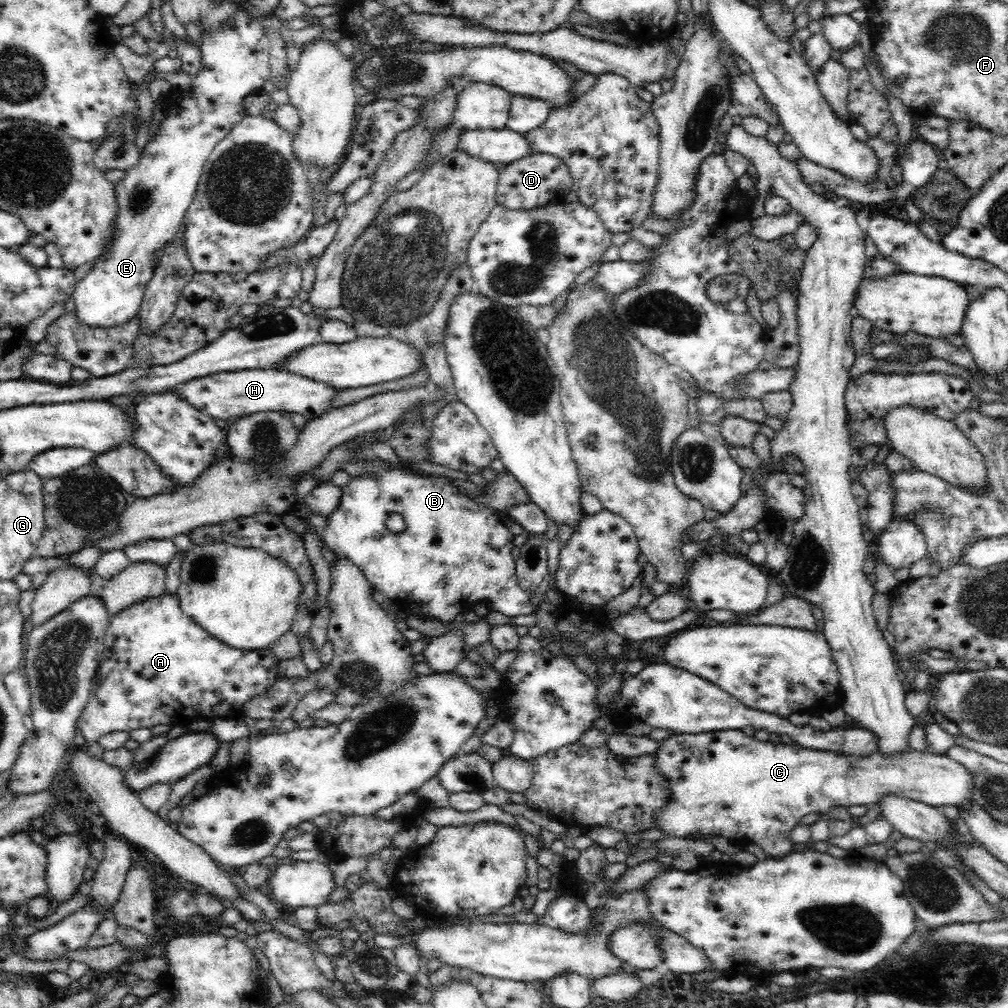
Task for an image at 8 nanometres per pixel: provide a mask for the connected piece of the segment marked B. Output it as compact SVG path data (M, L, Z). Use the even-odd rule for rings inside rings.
M388 470L388 472L382 472L380 476L362 476L362 478L352 478L352 482L341 488L341 502L336 512L332 516L328 517L328 526L325 527L324 533L321 538L324 543L324 547L329 551L334 552L336 556L343 556L346 560L351 560L363 572L366 580L373 586L374 591L377 594L382 594L388 599L393 599L396 602L402 600L410 606L412 612L416 612L418 617L420 616L432 616L436 618L438 622L448 626L448 622L454 622L452 618L456 614L462 614L462 608L466 606L474 606L478 602L492 602L492 608L498 610L500 614L510 617L518 617L520 615L532 615L537 614L539 608L534 608L530 602L530 596L527 591L522 590L521 586L518 586L519 578L516 578L517 562L514 562L512 558L512 549L515 547L513 541L515 536L508 531L508 528L500 522L495 516L494 509L485 508L483 505L478 505L475 501L469 500L469 498L456 489L456 486L452 482L448 482L446 478L430 478L430 476L414 476L414 474L408 474L408 472L400 472L400 470ZM393 513L399 514L406 523L406 528L403 532L394 533L390 532L386 527L386 519Z

